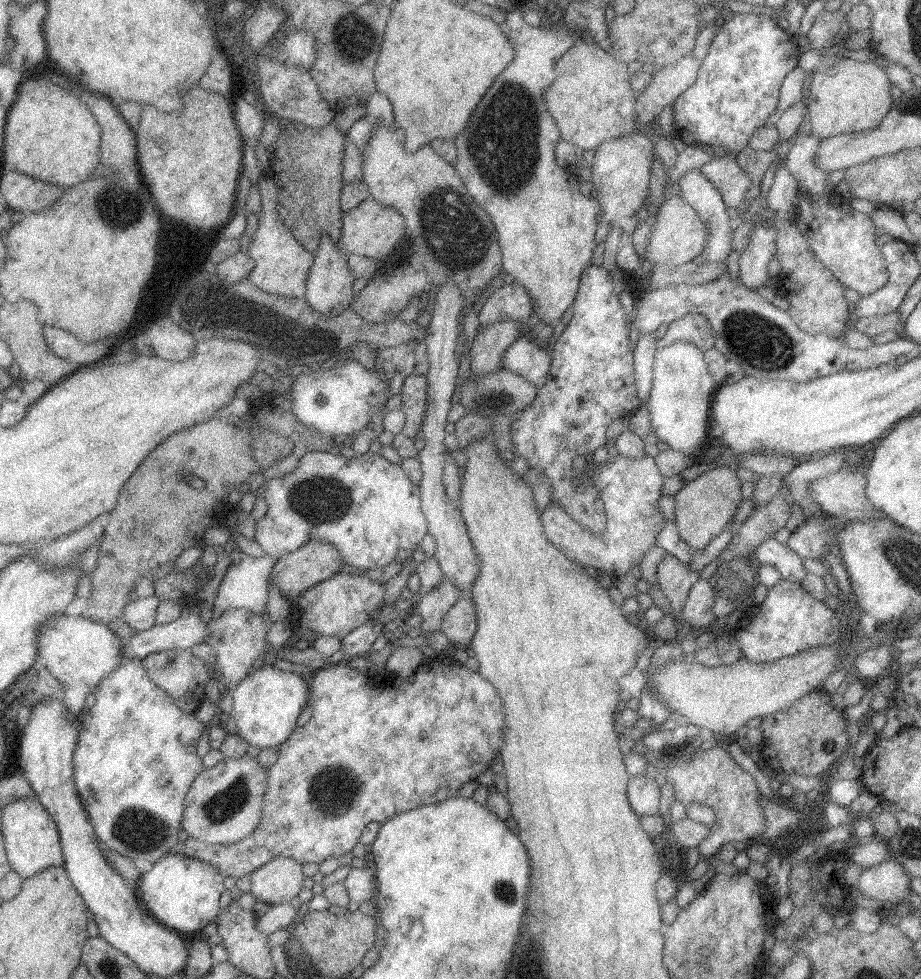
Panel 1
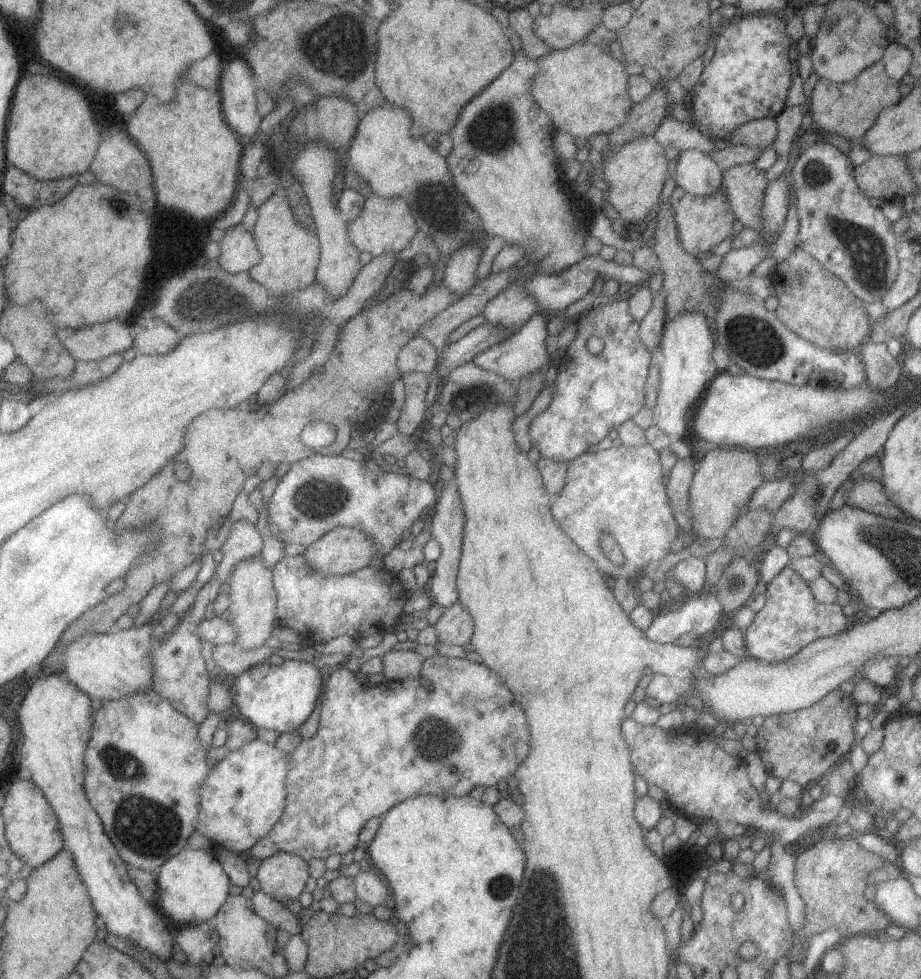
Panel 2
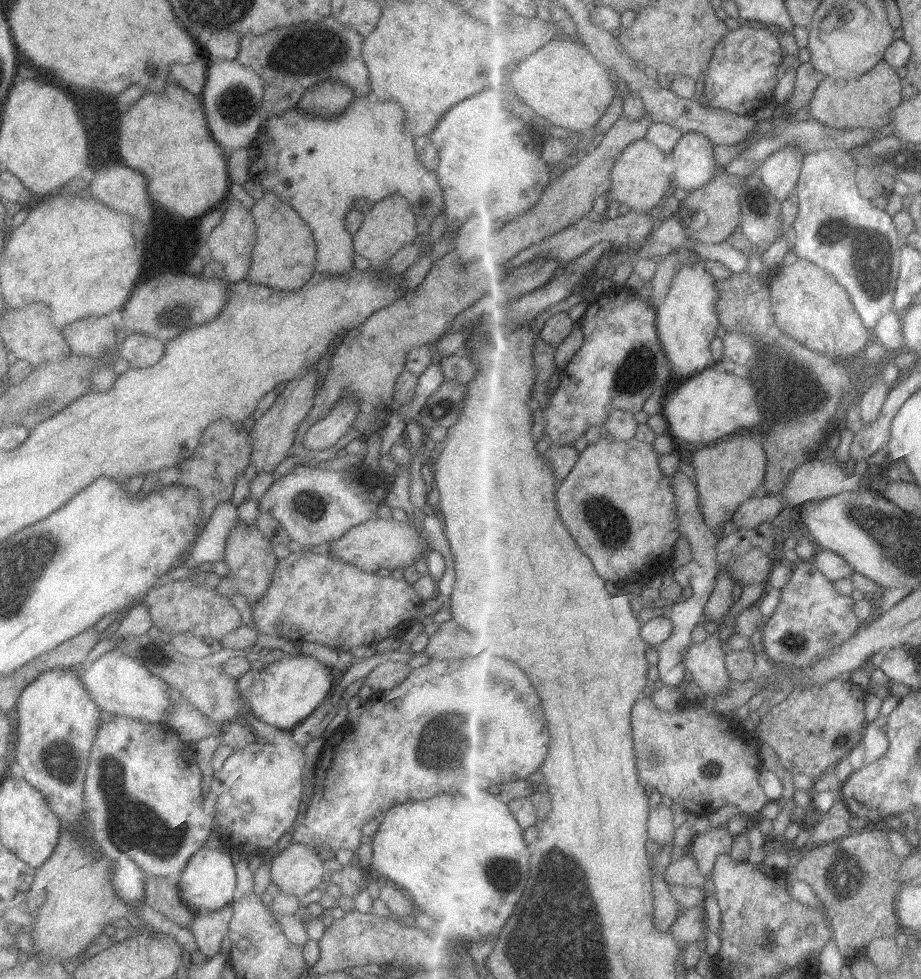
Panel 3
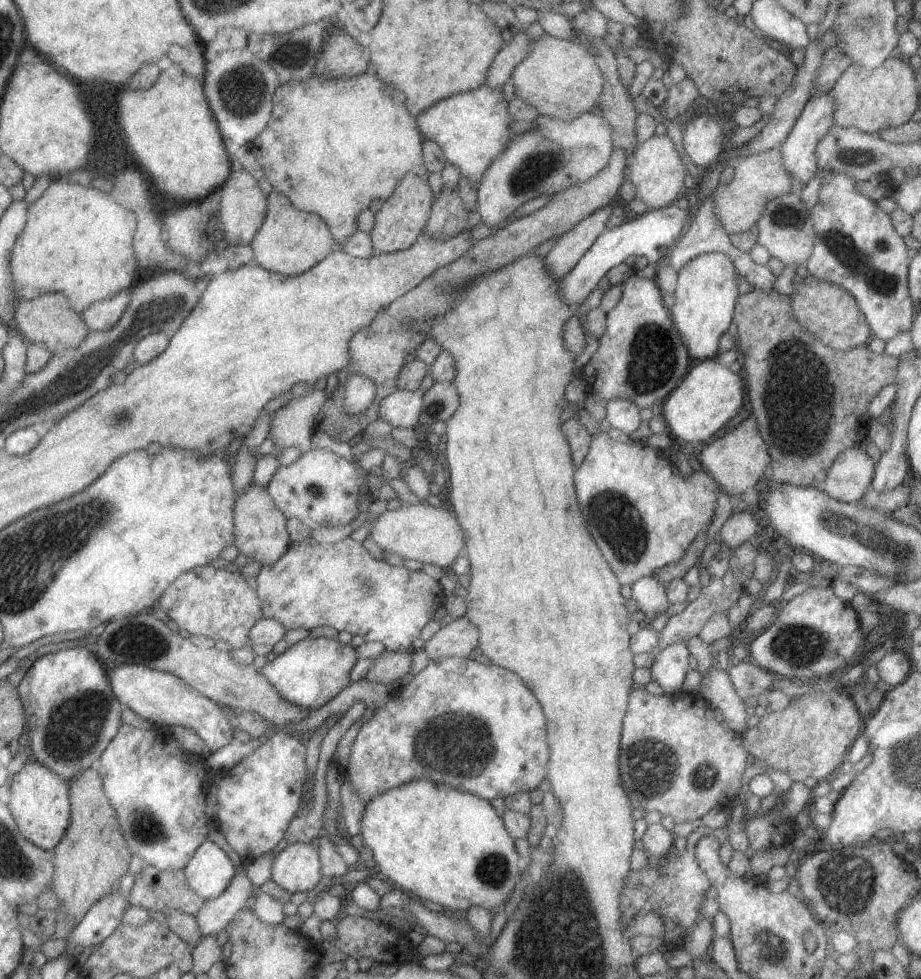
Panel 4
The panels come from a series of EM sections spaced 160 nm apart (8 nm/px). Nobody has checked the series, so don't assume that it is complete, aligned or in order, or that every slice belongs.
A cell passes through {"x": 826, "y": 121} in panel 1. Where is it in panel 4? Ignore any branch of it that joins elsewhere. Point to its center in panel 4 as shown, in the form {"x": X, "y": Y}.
{"x": 871, "y": 100}

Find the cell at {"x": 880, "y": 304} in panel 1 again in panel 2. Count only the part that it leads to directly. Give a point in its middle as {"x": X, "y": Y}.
{"x": 912, "y": 255}

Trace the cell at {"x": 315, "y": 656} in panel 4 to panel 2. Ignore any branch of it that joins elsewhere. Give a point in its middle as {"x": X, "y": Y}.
{"x": 281, "y": 698}

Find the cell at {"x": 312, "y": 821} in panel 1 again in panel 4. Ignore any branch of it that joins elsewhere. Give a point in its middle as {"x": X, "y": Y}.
{"x": 476, "y": 728}

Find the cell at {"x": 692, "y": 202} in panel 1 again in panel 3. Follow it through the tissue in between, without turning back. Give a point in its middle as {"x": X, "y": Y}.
{"x": 692, "y": 159}

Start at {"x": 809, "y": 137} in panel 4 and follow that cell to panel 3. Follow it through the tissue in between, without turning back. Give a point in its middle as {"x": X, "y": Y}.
{"x": 779, "y": 172}

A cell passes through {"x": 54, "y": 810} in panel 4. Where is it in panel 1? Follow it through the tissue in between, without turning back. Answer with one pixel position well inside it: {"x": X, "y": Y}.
{"x": 33, "y": 840}

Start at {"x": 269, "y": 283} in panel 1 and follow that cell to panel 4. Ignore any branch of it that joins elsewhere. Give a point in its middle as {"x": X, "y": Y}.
{"x": 290, "y": 241}

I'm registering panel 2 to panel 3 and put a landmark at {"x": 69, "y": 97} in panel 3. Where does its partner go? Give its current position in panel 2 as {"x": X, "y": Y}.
{"x": 76, "y": 89}

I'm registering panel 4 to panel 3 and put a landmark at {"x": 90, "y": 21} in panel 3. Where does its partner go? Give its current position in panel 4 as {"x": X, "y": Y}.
{"x": 97, "y": 13}

